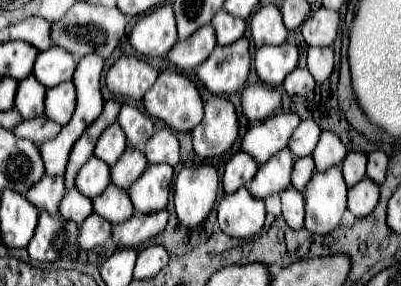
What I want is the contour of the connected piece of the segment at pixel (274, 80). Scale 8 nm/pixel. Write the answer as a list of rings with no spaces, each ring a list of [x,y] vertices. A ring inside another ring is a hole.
[[[290,44],[262,46],[254,54],[254,68],[264,84],[280,86],[282,80],[296,68],[298,50]]]

